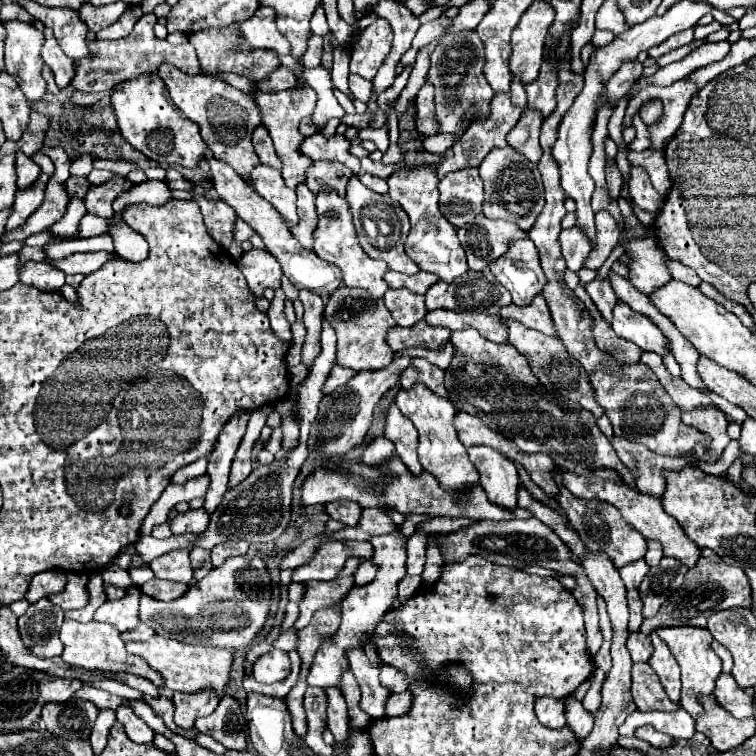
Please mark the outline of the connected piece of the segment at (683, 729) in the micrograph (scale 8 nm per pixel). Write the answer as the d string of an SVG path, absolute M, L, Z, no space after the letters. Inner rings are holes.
M634 710L626 722L620 726L620 734L622 736L632 736L636 728L640 726L654 726L656 730L672 736L672 738L688 738L692 736L696 730L694 730L694 720L692 716L686 712L686 710L678 710L676 714L666 714L666 712L640 712L640 710Z

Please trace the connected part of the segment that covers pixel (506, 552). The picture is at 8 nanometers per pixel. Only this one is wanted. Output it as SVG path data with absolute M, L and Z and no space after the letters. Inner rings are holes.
M532 518L532 520L506 520L506 522L476 522L470 528L464 528L460 532L448 534L442 542L442 554L444 554L444 562L460 562L470 554L478 554L484 556L488 562L494 564L504 564L504 566L524 566L524 564L538 564L568 576L576 578L576 588L574 588L574 598L576 602L580 602L580 608L584 612L584 624L586 630L586 650L590 655L596 654L599 650L603 637L598 628L598 608L596 608L596 590L592 588L582 564L572 560L572 552L570 548L540 520Z

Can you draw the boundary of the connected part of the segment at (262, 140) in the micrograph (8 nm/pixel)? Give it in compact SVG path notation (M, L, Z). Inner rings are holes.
M256 126L254 132L252 132L252 144L254 144L254 150L260 158L260 162L264 164L270 164L272 168L278 168L280 170L280 160L272 148L272 138L268 136L268 130L264 126Z

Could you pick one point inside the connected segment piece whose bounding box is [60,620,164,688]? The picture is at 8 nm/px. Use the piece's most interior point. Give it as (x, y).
(94, 646)

